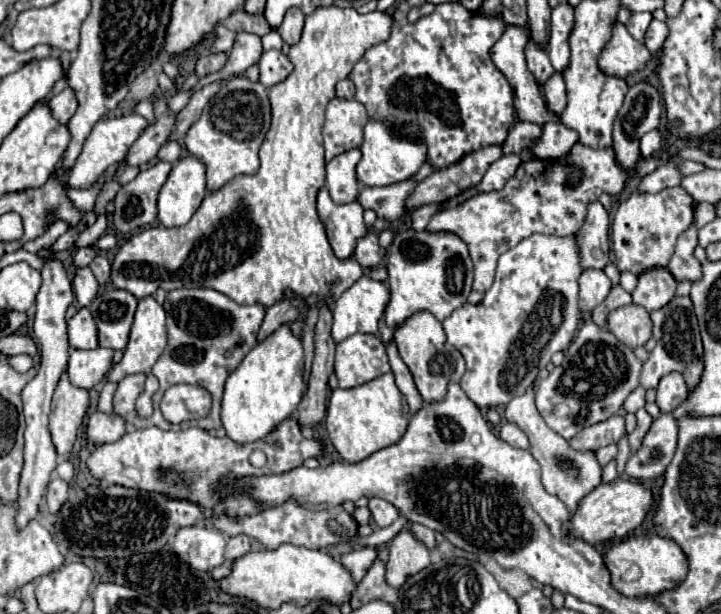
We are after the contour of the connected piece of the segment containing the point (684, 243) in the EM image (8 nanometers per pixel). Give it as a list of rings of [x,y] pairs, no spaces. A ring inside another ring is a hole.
[[[691,224],[687,232],[683,232],[677,240],[675,254],[669,260],[669,272],[675,276],[675,280],[697,280],[701,278],[701,264],[695,260],[693,250],[697,246],[697,226]]]

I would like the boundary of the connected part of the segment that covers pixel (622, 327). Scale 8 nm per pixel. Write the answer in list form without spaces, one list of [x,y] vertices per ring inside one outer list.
[[[629,304],[609,312],[607,328],[611,334],[617,336],[619,342],[627,344],[629,348],[637,348],[645,346],[645,342],[651,338],[653,324],[649,312],[643,306]]]

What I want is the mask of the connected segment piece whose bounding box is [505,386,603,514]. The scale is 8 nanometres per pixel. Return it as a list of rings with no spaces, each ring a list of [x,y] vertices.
[[[533,386],[523,396],[517,396],[515,400],[511,400],[505,406],[505,418],[509,422],[517,424],[527,434],[529,444],[531,444],[531,454],[537,460],[545,458],[545,474],[541,476],[543,478],[543,486],[545,486],[545,490],[549,494],[555,494],[557,498],[561,498],[567,504],[567,508],[571,510],[571,514],[573,514],[577,510],[581,498],[587,496],[591,490],[595,490],[601,484],[601,472],[603,472],[603,468],[597,462],[595,452],[573,450],[563,436],[559,436],[557,432],[553,432],[551,428],[547,428],[547,424],[543,422],[541,414],[535,408]]]

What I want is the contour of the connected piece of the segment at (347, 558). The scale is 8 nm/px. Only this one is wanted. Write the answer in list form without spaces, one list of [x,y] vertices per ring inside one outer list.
[[[363,546],[359,550],[343,552],[339,558],[341,558],[341,564],[353,574],[353,580],[355,582],[361,582],[361,578],[365,576],[365,572],[371,568],[371,564],[377,558],[377,548]]]

